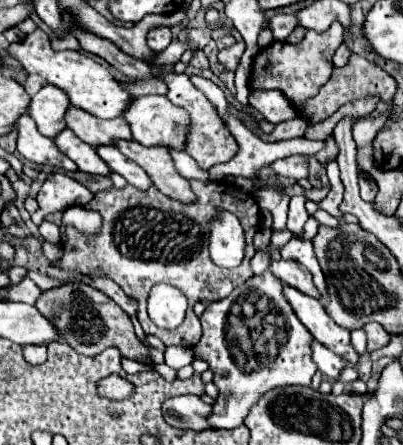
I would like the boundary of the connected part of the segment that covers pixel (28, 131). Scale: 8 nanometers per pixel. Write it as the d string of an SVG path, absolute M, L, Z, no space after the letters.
M22 114L18 118L18 140L16 140L16 148L18 152L36 164L50 164L50 166L58 166L64 170L76 170L76 164L72 160L68 160L58 148L56 144L42 136L36 130L34 120L28 114Z

